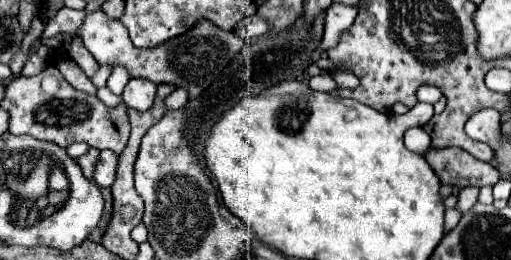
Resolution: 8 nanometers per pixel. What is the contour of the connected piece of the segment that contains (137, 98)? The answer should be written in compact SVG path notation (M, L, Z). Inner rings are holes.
M130 79L122 93L122 101L136 111L150 109L154 97L156 97L156 85L148 79Z

